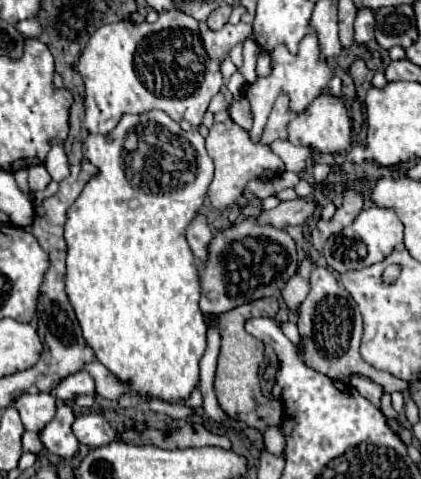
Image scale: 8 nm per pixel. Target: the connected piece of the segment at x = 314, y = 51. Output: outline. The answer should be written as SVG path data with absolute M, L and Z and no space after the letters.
M308 32L304 36L304 40L300 42L298 54L290 54L290 50L284 44L278 44L270 52L270 68L272 68L272 72L268 76L258 76L256 82L246 86L246 98L250 102L250 110L252 110L252 118L254 118L254 124L252 124L252 130L250 130L252 142L260 140L260 134L266 126L266 120L268 120L268 116L272 112L272 106L274 106L280 92L286 92L290 96L290 100L292 100L290 110L294 114L298 114L300 110L304 110L312 102L312 98L316 98L316 94L320 94L320 90L332 78L332 68L328 66L328 60L320 50L316 32Z

